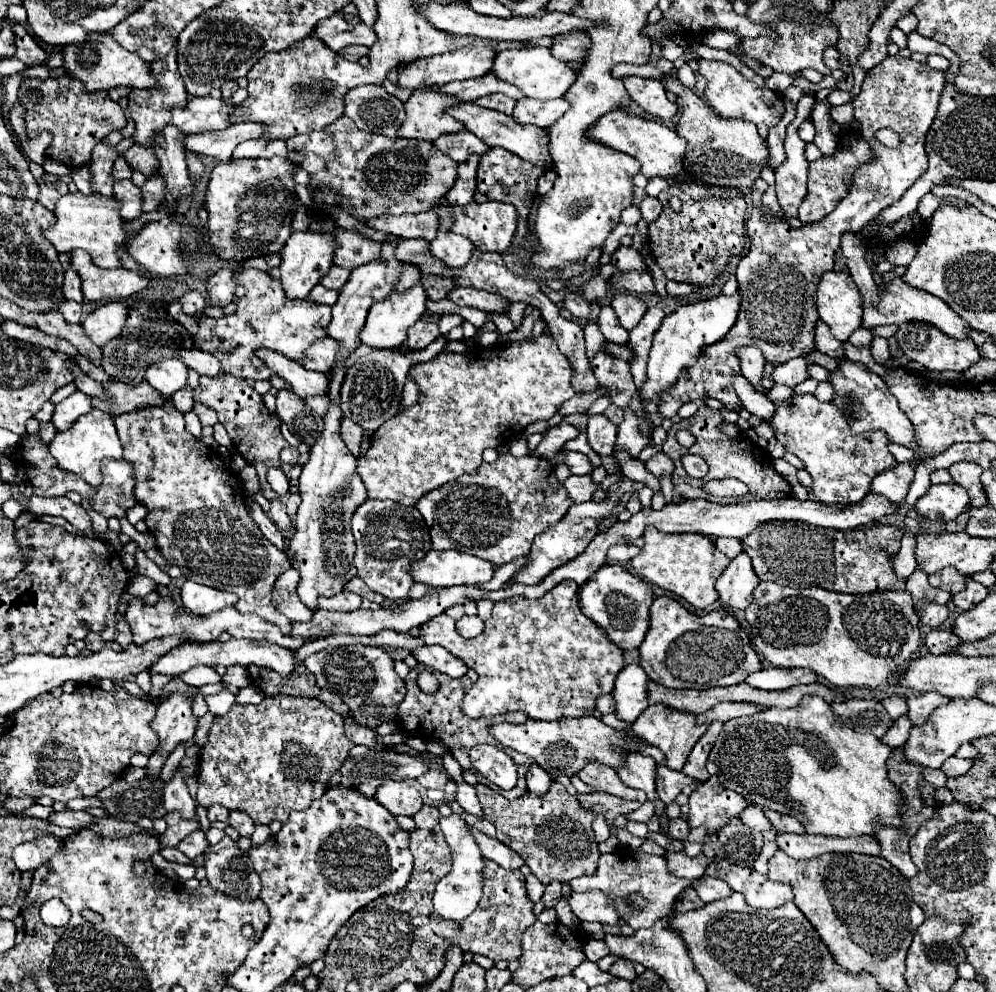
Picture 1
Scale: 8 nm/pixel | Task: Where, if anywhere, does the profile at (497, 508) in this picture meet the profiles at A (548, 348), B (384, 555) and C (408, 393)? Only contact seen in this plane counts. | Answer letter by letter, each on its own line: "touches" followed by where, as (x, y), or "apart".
A: touches (449, 481)
B: touches (426, 525)
C: apart

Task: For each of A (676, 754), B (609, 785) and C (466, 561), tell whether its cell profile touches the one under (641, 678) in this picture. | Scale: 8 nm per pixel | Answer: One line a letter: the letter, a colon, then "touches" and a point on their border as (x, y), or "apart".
A: touches (639, 713)
B: apart
C: apart

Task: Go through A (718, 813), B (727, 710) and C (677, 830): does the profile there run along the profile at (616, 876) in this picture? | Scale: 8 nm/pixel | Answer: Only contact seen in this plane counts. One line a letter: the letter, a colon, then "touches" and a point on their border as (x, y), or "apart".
A: apart
B: apart
C: apart

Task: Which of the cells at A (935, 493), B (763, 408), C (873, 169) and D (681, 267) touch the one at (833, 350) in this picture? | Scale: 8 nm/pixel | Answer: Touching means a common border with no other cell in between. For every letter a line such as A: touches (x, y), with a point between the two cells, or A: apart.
A: apart
B: apart
C: touches (813, 335)
D: apart

